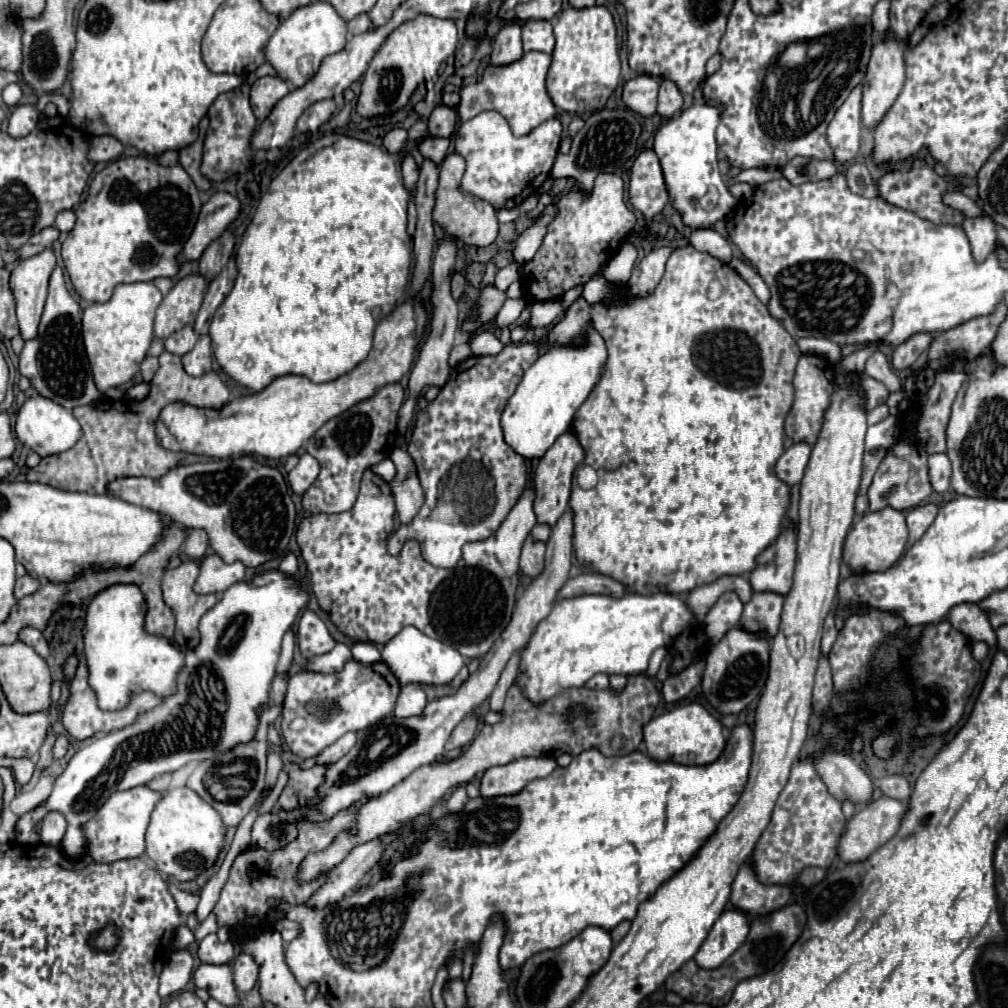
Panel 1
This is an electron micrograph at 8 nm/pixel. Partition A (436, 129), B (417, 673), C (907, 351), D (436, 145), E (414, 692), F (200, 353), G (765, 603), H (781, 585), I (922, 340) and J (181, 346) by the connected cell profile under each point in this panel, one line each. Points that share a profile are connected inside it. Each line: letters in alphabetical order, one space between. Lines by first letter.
A
B
C I
D
E
F
G
H
J

